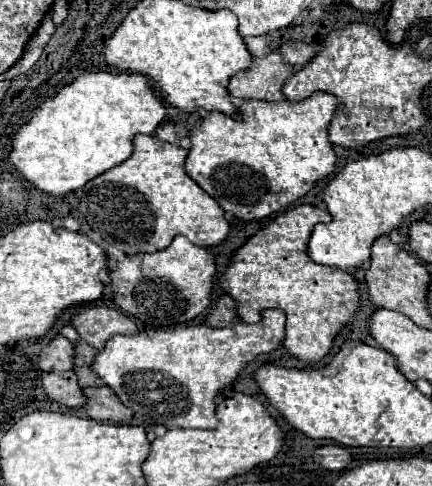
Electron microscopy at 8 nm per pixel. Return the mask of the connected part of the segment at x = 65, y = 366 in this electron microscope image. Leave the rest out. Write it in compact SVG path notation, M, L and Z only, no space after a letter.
M56 336L52 338L38 356L38 368L40 370L56 370L56 372L64 372L72 368L72 356L74 356L74 344L70 340L66 340L64 336Z

